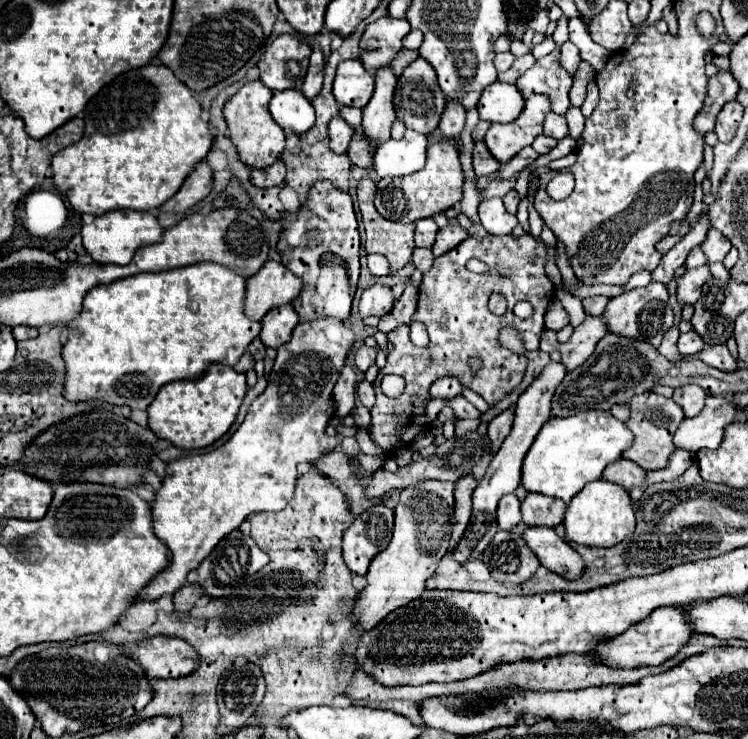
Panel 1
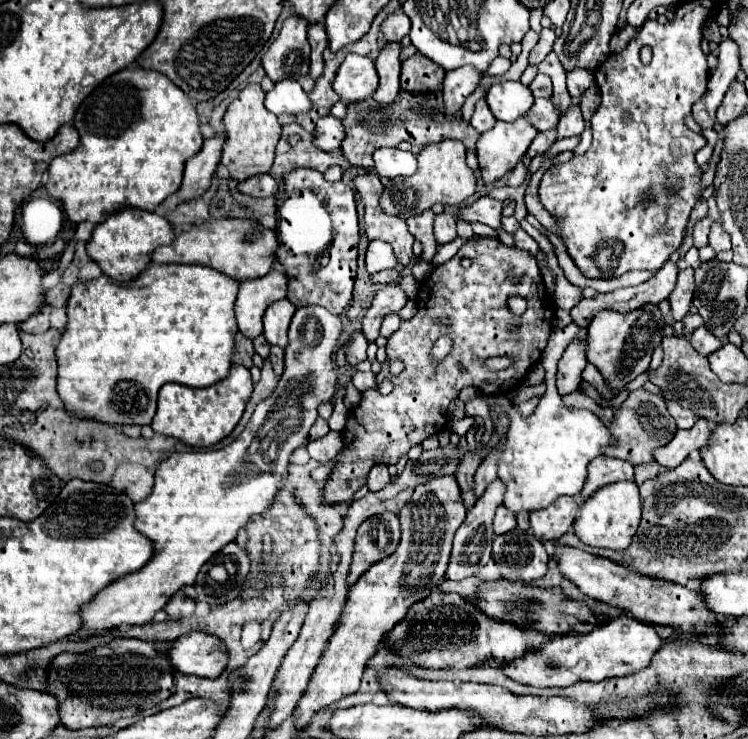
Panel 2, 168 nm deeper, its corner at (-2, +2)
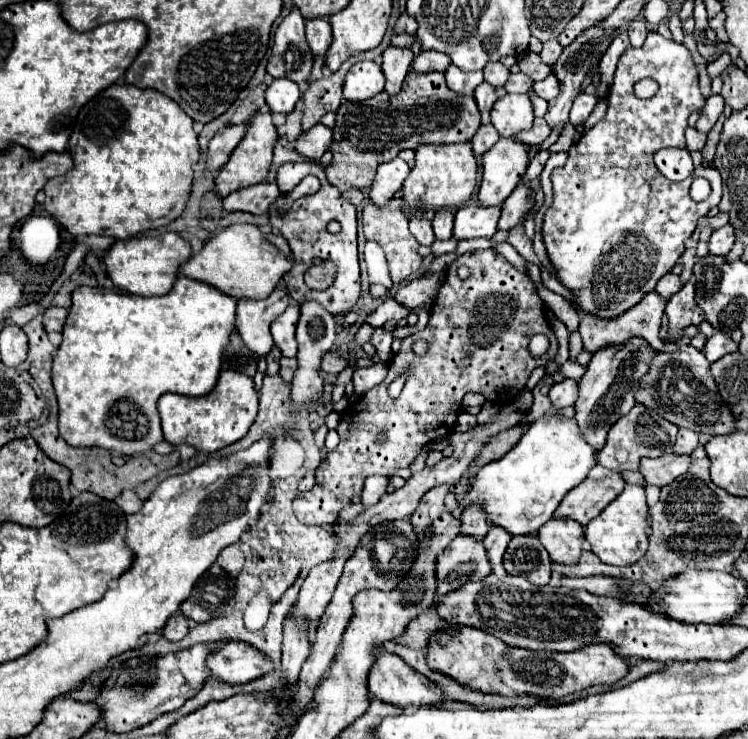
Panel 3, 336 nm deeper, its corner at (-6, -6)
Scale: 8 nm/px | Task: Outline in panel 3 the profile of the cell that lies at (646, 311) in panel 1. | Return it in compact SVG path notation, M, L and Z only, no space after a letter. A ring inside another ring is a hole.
M640 337L624 343L624 345L614 345L606 347L598 353L594 353L588 371L584 377L578 379L578 401L574 403L576 409L576 423L580 427L580 433L586 443L594 445L596 451L600 451L606 443L606 433L610 427L624 417L634 405L634 389L638 387L638 381L642 375L648 371L648 363L654 357L654 349Z

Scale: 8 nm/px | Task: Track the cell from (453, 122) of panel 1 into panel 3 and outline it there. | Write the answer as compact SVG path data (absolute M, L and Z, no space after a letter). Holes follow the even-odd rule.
M450 65L446 69L446 81L448 81L448 87L456 93L462 93L462 95L472 95L474 89L484 81L482 79L482 71L462 71L458 69L456 65Z

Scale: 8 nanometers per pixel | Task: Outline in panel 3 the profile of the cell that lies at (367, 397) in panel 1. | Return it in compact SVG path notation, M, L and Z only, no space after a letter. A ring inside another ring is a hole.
M374 363L374 365L368 365L368 367L356 365L354 367L354 377L352 377L352 381L354 381L354 393L362 395L368 389L376 387L378 383L382 383L384 377L386 377L386 371L388 371L386 363Z

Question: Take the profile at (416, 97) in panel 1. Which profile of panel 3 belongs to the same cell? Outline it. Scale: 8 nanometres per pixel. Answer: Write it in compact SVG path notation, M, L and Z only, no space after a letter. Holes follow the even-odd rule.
M420 51L418 57L412 61L412 69L416 73L430 73L430 71L444 71L450 65L450 57L438 51Z

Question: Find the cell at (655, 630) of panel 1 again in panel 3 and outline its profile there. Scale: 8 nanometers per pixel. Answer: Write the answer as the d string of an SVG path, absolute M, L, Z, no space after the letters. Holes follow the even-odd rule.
M460 627L454 637L442 629L438 641L428 641L426 663L436 673L446 673L446 677L456 679L460 685L470 685L470 689L482 693L498 693L504 697L536 695L542 699L562 699L564 695L580 693L598 683L612 685L628 673L628 661L618 657L612 647L604 643L586 645L570 653L530 651L506 645L474 627Z

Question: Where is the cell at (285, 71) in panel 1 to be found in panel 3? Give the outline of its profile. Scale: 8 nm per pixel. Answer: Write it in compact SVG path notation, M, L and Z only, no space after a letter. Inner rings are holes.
M298 9L290 11L274 33L274 47L268 61L268 73L272 77L288 77L296 83L310 77L314 55L306 43L304 17Z

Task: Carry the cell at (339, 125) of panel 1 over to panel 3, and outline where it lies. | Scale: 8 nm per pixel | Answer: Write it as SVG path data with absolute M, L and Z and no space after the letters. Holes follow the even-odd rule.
M318 123L314 125L314 129L308 129L298 137L296 151L306 159L320 161L320 157L330 149L330 143L332 143L332 131L322 123Z

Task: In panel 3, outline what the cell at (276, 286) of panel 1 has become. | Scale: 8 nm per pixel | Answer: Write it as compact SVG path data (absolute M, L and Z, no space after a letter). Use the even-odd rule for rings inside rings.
M274 289L262 301L238 301L236 303L236 329L242 341L256 353L266 355L272 347L270 323L288 307L288 295L282 289Z

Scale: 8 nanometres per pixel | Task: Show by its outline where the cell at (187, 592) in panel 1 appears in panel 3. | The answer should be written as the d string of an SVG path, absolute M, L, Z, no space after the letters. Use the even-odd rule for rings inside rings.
M178 613L176 617L170 617L162 629L162 635L168 641L178 641L188 633L188 619L182 617L182 613Z

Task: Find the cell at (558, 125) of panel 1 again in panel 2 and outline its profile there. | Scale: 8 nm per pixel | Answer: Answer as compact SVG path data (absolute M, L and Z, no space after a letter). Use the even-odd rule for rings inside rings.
M536 99L534 105L532 105L532 109L528 111L528 115L530 115L532 125L538 131L548 131L548 129L556 127L558 119L560 119L560 115L556 113L556 109L554 109L554 105L552 105L550 99Z

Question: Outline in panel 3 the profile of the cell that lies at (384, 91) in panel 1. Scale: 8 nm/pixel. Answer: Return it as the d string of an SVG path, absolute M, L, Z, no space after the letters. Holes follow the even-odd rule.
M390 45L384 51L384 61L382 61L382 71L386 75L386 93L396 95L402 89L404 77L410 71L412 65L412 49L408 47L394 47Z

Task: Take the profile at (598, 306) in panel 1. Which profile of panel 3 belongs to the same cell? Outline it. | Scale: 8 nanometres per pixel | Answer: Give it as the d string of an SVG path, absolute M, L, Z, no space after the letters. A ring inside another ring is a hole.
M464 205L456 211L454 219L454 239L474 239L486 237L490 239L496 233L496 225L500 219L500 209L484 209L478 205Z

